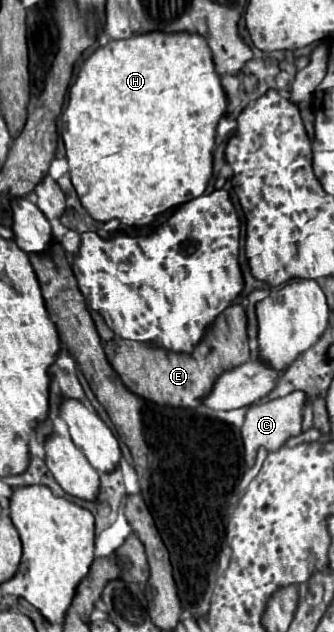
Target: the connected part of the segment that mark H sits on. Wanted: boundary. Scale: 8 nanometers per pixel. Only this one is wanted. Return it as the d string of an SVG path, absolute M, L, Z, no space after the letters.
M146 33L142 37L130 37L130 39L120 39L120 41L110 41L104 47L98 47L82 65L78 79L70 87L68 93L68 107L62 113L64 129L62 129L62 139L66 145L66 159L70 165L70 177L72 185L84 205L84 209L100 223L118 219L126 227L144 227L156 221L164 211L178 207L186 201L192 201L200 197L214 171L214 137L216 137L216 125L226 113L226 93L222 89L220 77L214 71L214 61L212 61L212 51L206 43L204 37L200 35L190 35L190 33L176 33L176 35L164 35L164 33Z

